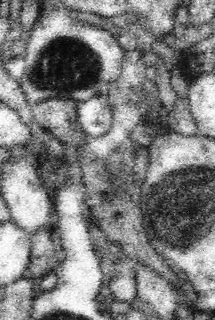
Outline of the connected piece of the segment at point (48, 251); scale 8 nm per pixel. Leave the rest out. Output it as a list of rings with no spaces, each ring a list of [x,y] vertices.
[[[51,228],[40,229],[30,236],[31,257],[28,268],[38,280],[51,271],[56,271],[60,262],[55,258],[55,249],[51,240]]]

